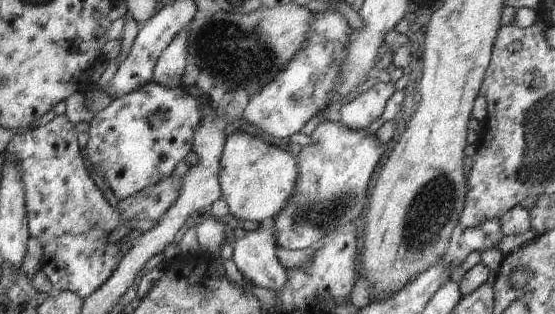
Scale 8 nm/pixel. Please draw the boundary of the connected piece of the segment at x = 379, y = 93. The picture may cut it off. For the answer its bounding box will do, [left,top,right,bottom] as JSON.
[337,81,395,130]

